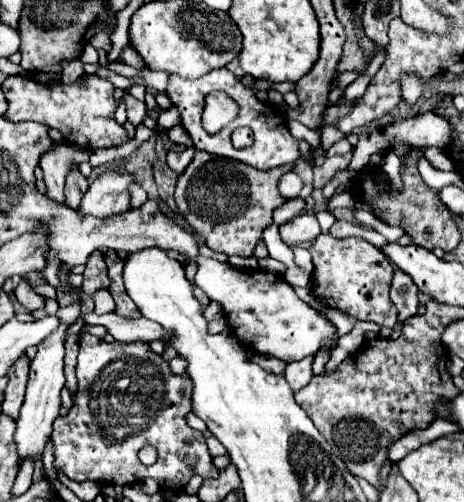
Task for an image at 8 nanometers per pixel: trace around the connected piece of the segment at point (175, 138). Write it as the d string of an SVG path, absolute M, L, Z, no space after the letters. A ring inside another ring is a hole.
M175 125L173 129L169 129L167 135L169 135L169 139L171 139L173 143L181 143L181 145L185 145L185 147L191 145L191 141L187 141L187 131L185 131L181 125Z

